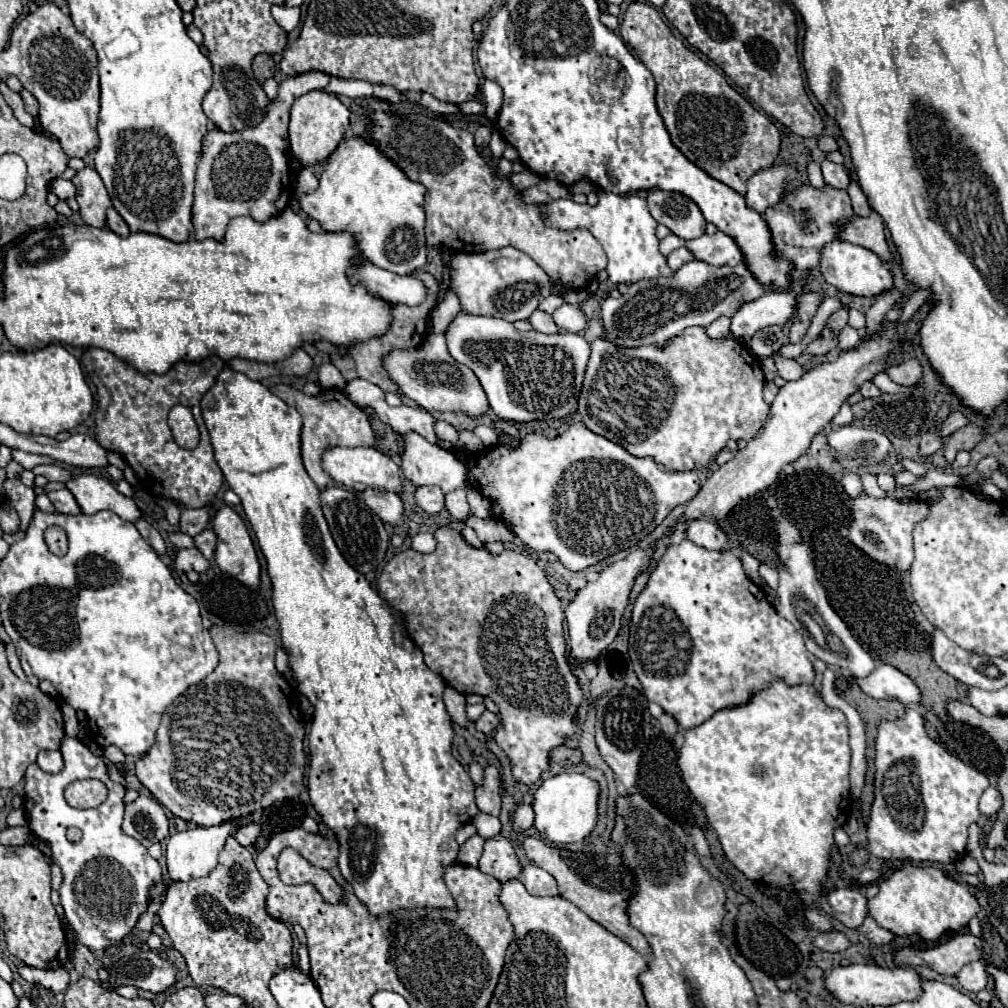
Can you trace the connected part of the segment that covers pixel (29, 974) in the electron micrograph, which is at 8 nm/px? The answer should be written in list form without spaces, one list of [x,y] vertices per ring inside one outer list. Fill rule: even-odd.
[[[29,965],[19,967],[19,975],[29,981],[29,983],[39,983],[45,989],[53,991],[53,993],[65,993],[65,989],[69,987],[69,971],[65,967],[59,969],[35,969]]]

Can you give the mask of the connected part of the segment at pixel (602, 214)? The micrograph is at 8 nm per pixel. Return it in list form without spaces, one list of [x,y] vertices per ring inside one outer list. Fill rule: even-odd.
[[[599,189],[597,195],[599,195],[599,203],[595,207],[579,205],[571,197],[541,205],[543,213],[547,217],[547,223],[551,227],[565,229],[565,231],[571,231],[577,227],[589,229],[591,235],[603,245],[603,249],[609,257],[607,273],[613,283],[635,283],[639,279],[671,275],[673,271],[667,267],[665,257],[659,253],[659,239],[655,237],[657,221],[649,215],[647,201],[635,193],[615,195],[615,193],[603,191],[603,189]]]

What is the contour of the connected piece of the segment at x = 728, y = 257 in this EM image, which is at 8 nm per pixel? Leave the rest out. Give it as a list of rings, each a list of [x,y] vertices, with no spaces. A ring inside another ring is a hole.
[[[717,231],[715,235],[705,233],[697,239],[685,241],[685,247],[689,247],[695,259],[709,265],[737,265],[743,261],[743,255],[735,241],[721,231]]]

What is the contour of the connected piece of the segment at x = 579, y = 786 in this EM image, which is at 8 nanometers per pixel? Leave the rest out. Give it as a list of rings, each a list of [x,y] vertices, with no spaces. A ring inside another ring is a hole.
[[[561,773],[545,779],[541,787],[535,791],[531,803],[535,811],[535,829],[539,831],[541,839],[555,845],[583,841],[595,827],[597,795],[599,795],[597,783],[579,773]]]

